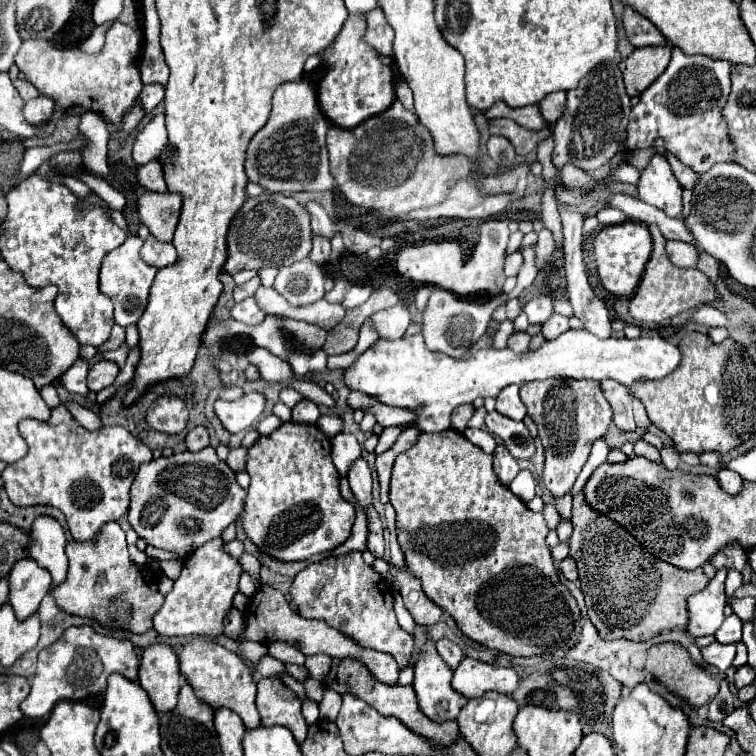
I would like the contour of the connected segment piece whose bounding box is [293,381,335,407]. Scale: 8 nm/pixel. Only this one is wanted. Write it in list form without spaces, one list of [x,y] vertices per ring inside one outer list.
[[[295,381],[293,387],[299,389],[299,391],[305,395],[305,399],[315,401],[317,405],[335,407],[335,399],[333,399],[333,397],[331,397],[323,387],[319,387],[317,383],[311,383],[311,381]]]

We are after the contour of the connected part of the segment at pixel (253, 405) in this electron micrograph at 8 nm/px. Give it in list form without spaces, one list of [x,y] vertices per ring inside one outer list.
[[[245,393],[235,401],[215,401],[215,413],[229,433],[253,429],[263,417],[265,397],[261,393]]]

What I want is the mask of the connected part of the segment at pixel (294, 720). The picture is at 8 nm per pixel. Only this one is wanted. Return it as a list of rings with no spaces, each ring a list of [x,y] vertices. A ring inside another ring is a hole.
[[[259,679],[257,709],[265,727],[283,725],[291,729],[297,743],[307,737],[307,723],[301,715],[301,701],[281,679]]]

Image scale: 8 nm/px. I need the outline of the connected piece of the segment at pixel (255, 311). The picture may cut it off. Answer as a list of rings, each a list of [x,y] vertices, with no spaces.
[[[249,297],[241,303],[235,303],[233,309],[231,309],[231,317],[241,321],[241,323],[247,323],[247,325],[257,325],[263,321],[265,313],[261,311],[261,307],[257,305],[255,297]]]

